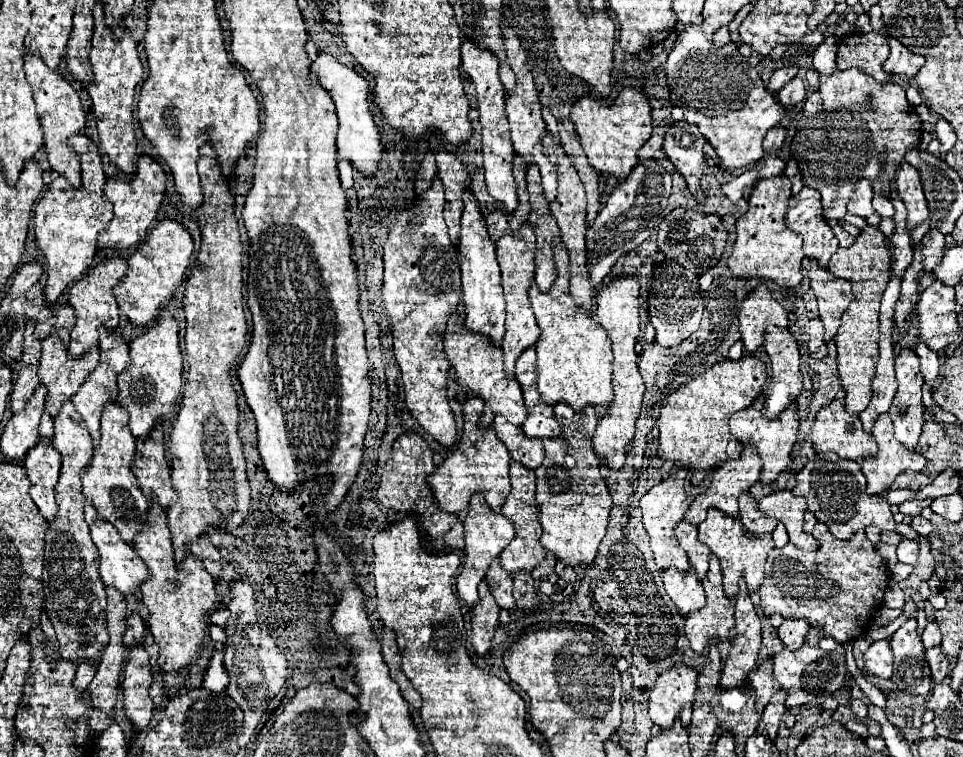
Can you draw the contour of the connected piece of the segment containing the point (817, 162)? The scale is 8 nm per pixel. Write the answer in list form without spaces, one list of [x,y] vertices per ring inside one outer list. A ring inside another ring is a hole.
[[[850,68],[820,76],[818,90],[808,94],[800,110],[790,152],[798,160],[804,186],[820,192],[822,216],[826,220],[840,220],[846,214],[846,204],[858,178],[870,180],[876,194],[890,194],[890,182],[898,166],[904,162],[908,150],[918,148],[920,136],[922,120],[908,104],[900,84],[880,84],[858,68]],[[868,96],[872,102],[866,102]],[[884,152],[888,154],[886,164],[880,162],[880,154]]]

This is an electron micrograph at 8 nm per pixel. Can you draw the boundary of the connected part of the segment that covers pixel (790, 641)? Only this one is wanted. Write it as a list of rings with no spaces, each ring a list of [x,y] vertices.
[[[784,620],[784,624],[778,628],[778,636],[788,650],[798,650],[806,642],[808,630],[810,626],[806,620]]]

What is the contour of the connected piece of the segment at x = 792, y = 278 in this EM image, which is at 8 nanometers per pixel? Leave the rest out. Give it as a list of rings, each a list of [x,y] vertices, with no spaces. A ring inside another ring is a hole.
[[[774,176],[770,180],[760,180],[750,198],[748,212],[736,220],[736,242],[732,256],[728,258],[728,268],[736,278],[768,278],[782,288],[798,288],[800,286],[800,264],[802,264],[802,236],[788,230],[786,226],[786,210],[790,198],[790,180],[782,176]]]

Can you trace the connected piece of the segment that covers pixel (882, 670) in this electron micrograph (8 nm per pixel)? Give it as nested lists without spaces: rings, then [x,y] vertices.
[[[888,640],[872,642],[872,646],[864,654],[864,672],[876,678],[890,678],[892,676],[892,650]]]

